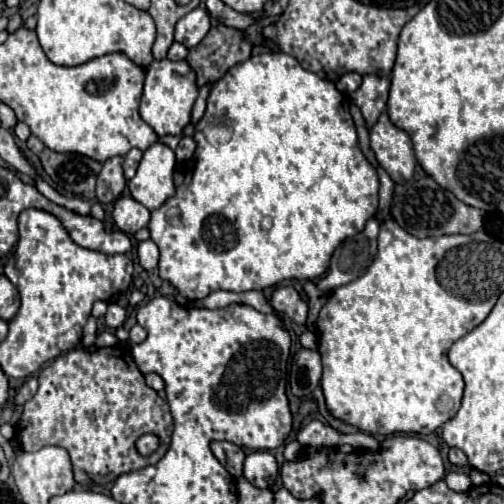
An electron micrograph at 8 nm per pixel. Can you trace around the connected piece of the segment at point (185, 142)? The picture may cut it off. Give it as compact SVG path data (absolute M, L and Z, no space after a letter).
M182 136L182 138L180 138L180 144L178 144L178 148L176 148L176 158L178 158L178 162L192 158L194 150L196 150L194 138L192 138L192 136Z

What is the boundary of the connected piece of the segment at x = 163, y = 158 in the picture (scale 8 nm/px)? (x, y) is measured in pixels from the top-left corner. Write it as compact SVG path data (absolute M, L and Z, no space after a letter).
M160 142L152 144L142 156L136 176L128 182L132 198L144 204L148 210L156 210L158 206L162 206L166 198L172 198L176 194L176 186L172 180L174 166L174 152Z

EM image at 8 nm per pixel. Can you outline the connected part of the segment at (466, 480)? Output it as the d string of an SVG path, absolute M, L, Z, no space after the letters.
M450 472L444 482L454 490L454 492L466 492L472 488L472 482L470 482L470 476L464 474L464 472Z

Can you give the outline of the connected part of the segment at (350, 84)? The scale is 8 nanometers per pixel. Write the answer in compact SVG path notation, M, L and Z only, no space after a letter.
M348 72L348 74L344 74L344 76L339 78L335 86L340 92L350 94L356 91L356 88L360 86L360 82L362 82L362 76L360 76L360 74Z

